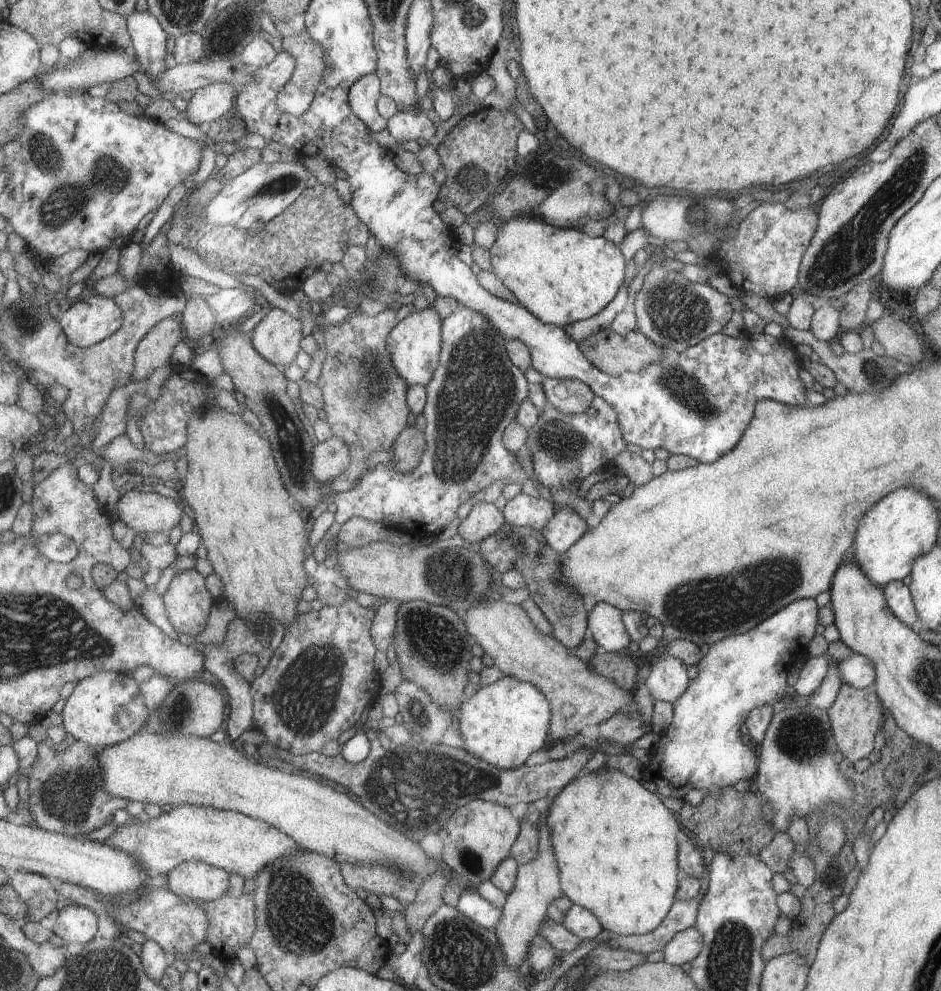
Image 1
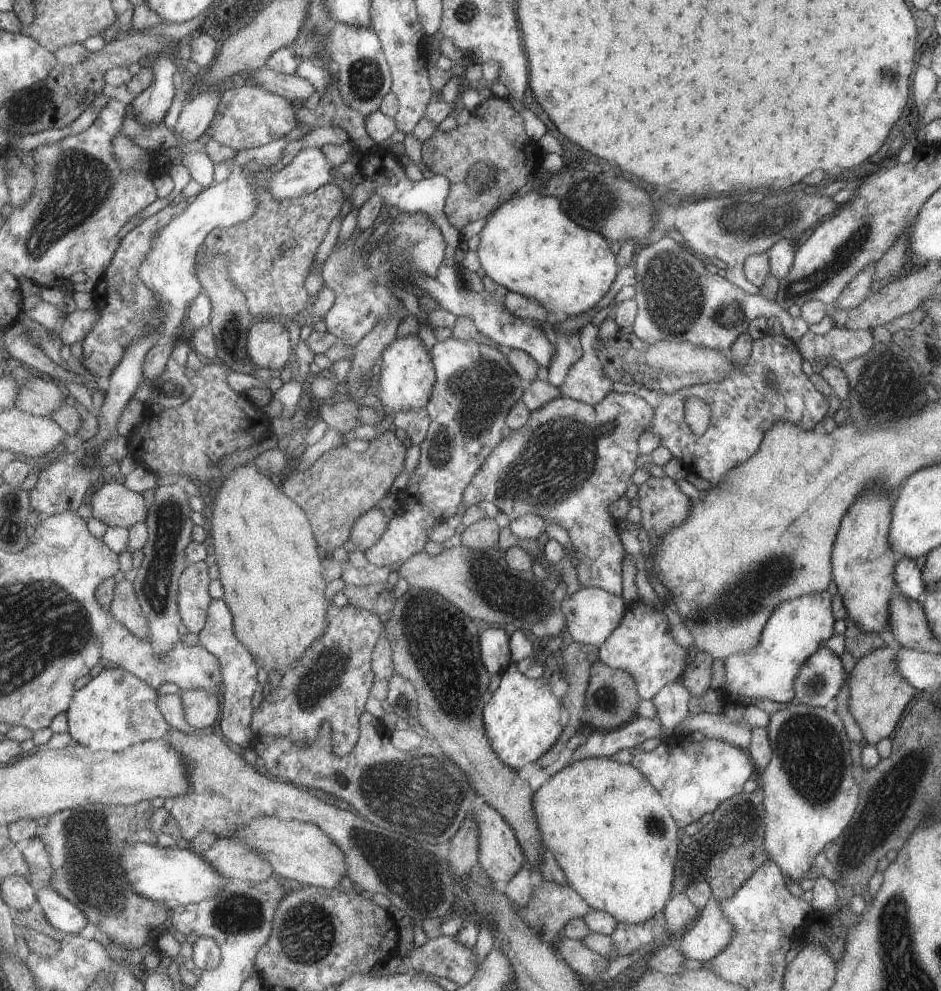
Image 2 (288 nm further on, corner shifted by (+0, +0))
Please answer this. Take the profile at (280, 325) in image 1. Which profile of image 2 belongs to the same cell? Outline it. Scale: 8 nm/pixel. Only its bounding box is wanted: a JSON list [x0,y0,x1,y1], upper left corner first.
[249,320,293,370]

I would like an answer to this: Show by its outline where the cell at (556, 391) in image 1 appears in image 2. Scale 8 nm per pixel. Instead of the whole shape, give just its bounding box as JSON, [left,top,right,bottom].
[559,322,613,406]

